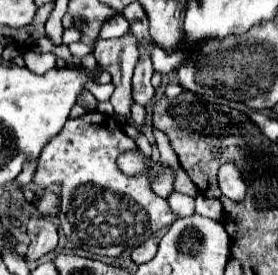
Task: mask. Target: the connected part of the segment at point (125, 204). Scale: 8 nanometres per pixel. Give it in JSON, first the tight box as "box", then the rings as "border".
{"box":[31,112,177,256],"border":[[[87,112],[77,120],[67,120],[63,132],[43,148],[37,160],[37,170],[31,180],[35,186],[41,186],[41,188],[49,188],[53,184],[61,186],[63,218],[59,220],[61,220],[65,238],[71,240],[75,246],[93,254],[119,256],[121,252],[143,244],[157,230],[171,226],[171,222],[177,220],[169,210],[167,200],[153,194],[145,178],[125,178],[125,174],[117,170],[117,154],[121,154],[121,150],[139,150],[139,146],[121,130],[119,122],[113,116],[105,116],[101,112]]]}

